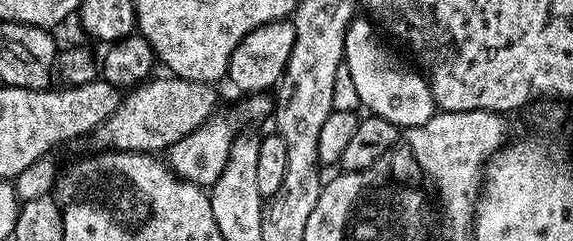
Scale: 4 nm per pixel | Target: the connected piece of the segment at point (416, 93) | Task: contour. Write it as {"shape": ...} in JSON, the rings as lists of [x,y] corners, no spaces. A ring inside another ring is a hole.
{"shape":[[[366,17],[352,19],[345,33],[343,62],[356,86],[359,102],[370,114],[380,116],[400,129],[423,125],[437,114],[431,87],[414,66],[406,67],[379,40],[378,34],[375,24]]]}

